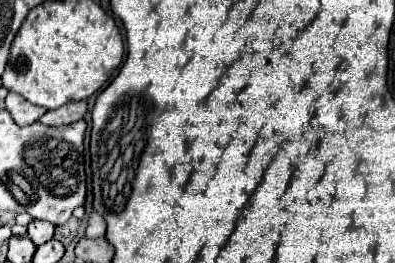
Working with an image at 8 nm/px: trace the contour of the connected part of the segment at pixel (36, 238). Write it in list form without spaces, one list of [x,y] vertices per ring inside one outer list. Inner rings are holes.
[[[32,220],[28,224],[28,236],[36,246],[40,246],[54,236],[54,226],[50,222],[44,222],[44,220]]]

